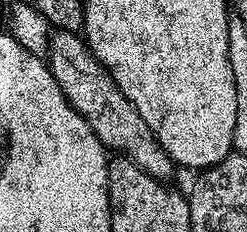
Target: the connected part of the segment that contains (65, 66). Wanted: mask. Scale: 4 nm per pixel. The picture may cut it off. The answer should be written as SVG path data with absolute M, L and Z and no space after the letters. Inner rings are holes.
M52 30L51 40L45 62L51 68L51 76L57 81L61 93L65 93L67 103L93 129L93 133L103 142L108 152L124 155L131 159L145 173L155 179L170 180L170 175L177 171L177 165L165 153L165 149L155 139L155 134L145 125L141 113L133 109L129 97L121 93L121 89L113 81L113 77L97 61L97 57L87 47L87 41L82 34L73 31Z

